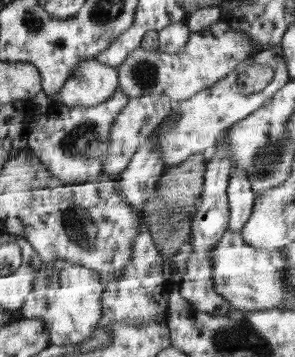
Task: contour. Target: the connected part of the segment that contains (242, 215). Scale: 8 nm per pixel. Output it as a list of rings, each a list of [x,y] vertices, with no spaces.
[[[233,169],[228,180],[228,220],[229,231],[239,233],[251,216],[256,195],[251,190],[251,183],[244,170]]]

